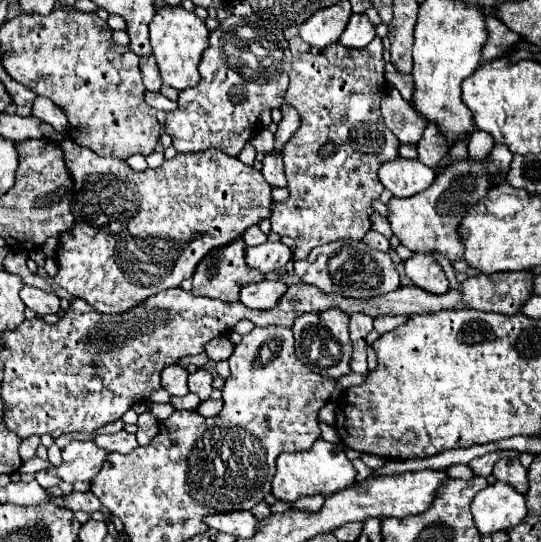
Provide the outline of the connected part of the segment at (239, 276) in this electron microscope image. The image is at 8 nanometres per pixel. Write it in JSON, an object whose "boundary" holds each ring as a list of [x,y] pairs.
{"boundary":[[[236,238],[232,244],[226,244],[224,248],[214,248],[212,252],[208,252],[208,256],[204,256],[200,260],[200,264],[196,266],[196,272],[192,276],[194,278],[192,294],[218,298],[222,302],[238,302],[238,292],[244,284],[264,280],[264,274],[260,270],[248,268],[248,264],[244,262],[244,252],[246,252],[246,244],[242,238]]]}

